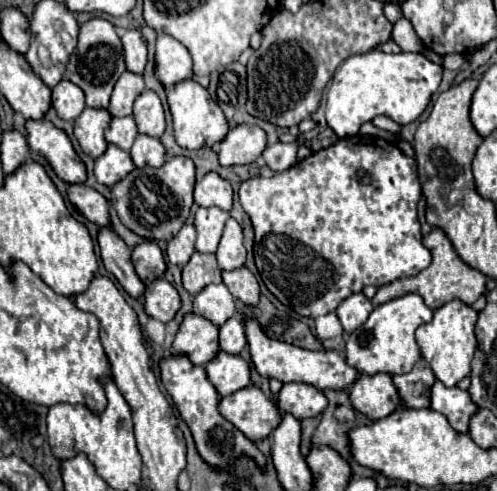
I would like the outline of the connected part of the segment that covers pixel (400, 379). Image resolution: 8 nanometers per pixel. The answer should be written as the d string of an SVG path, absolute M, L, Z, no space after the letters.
M423 357L413 365L409 373L393 375L393 383L405 407L411 407L411 409L429 407L429 391L431 391L431 385L435 383L435 375Z

